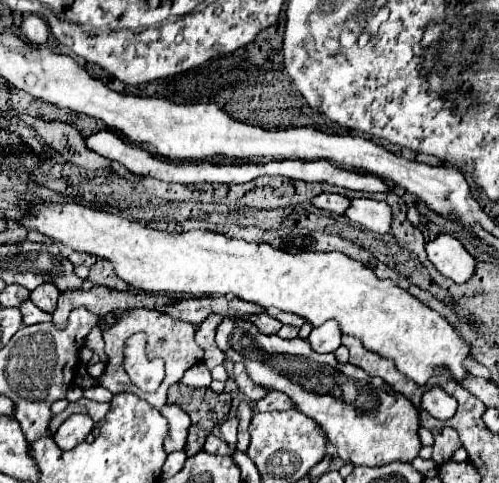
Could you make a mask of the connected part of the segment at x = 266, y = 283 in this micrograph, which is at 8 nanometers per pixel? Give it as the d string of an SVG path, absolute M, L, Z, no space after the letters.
M75 202L67 204L29 204L23 206L27 218L19 224L27 230L39 230L53 242L61 242L71 246L77 252L89 252L101 258L107 258L121 280L129 282L137 290L143 292L183 292L193 296L203 294L233 294L241 300L257 304L261 308L277 308L283 312L299 314L301 318L309 320L313 326L321 326L327 320L337 320L343 334L355 336L363 342L363 348L371 352L379 352L379 356L389 358L395 362L397 370L419 386L423 386L431 376L445 374L455 382L461 382L467 376L465 360L471 358L471 346L451 328L443 316L435 310L413 298L409 292L393 284L391 280L379 280L371 268L363 266L361 262L339 254L339 252L299 252L289 254L283 250L275 250L269 244L251 244L245 240L231 240L217 232L207 230L191 230L183 234L169 234L161 230L147 228L139 222L119 218L115 214L107 214L103 210L87 208Z

